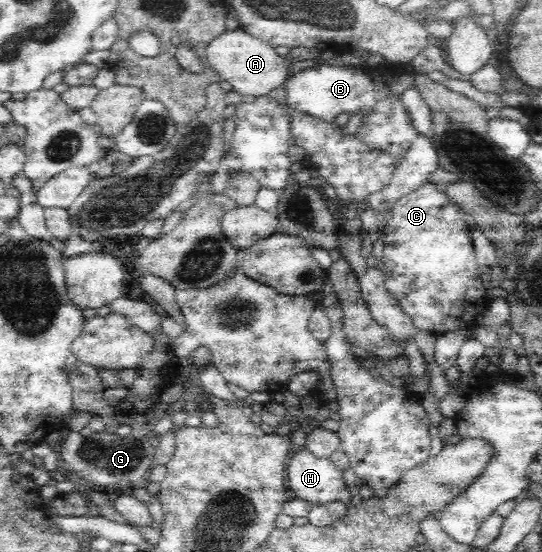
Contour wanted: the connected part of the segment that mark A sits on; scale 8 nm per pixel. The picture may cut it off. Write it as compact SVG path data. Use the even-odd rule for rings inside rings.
M230 29L224 35L217 36L207 47L206 61L222 81L231 84L232 91L256 98L269 96L271 91L283 86L295 73L294 65L285 56L282 57L271 45L242 29Z

